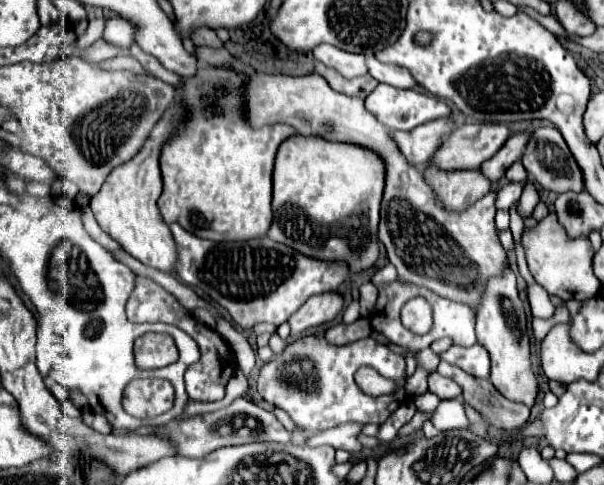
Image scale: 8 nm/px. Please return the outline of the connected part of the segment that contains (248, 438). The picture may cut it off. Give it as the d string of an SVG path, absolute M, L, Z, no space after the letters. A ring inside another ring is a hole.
M237 398L229 408L217 410L213 414L205 416L191 416L181 422L169 422L167 426L161 426L155 434L169 436L169 440L177 440L177 450L181 456L187 458L199 458L207 456L209 452L223 448L223 446L239 446L239 444L251 444L251 442L281 442L287 444L291 434L281 426L281 422L267 410L259 408L247 398Z

